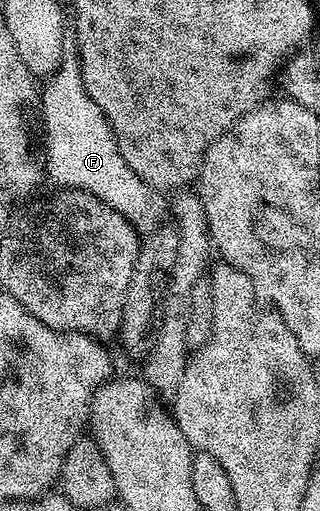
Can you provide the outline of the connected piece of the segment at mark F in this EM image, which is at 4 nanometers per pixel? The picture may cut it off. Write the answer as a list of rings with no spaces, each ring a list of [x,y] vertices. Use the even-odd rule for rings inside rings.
[[[67,24],[64,28],[64,40],[62,41],[62,55],[60,56],[60,64],[56,68],[56,72],[51,74],[45,83],[44,89],[40,94],[40,126],[46,129],[46,146],[44,145],[44,170],[52,181],[58,182],[59,187],[69,188],[71,190],[83,190],[88,192],[94,198],[99,198],[109,210],[115,210],[121,218],[127,220],[139,220],[146,214],[146,209],[150,206],[151,187],[144,184],[144,180],[140,180],[140,176],[136,176],[136,172],[132,172],[132,168],[128,168],[128,164],[124,164],[124,156],[120,156],[120,148],[116,144],[116,136],[112,132],[112,128],[108,124],[108,120],[104,116],[104,112],[100,112],[100,104],[96,104],[96,100],[92,100],[92,96],[88,96],[88,92],[84,88],[84,76],[80,72],[80,48],[78,47],[78,33],[75,32],[73,25]]]

